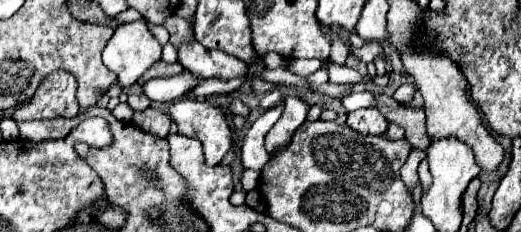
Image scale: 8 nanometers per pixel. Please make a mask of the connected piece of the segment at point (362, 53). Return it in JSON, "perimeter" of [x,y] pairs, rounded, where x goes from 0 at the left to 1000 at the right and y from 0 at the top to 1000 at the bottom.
{"perimeter":[[[706,185],[702,211],[679,211],[676,220],[687,237],[687,254],[699,254],[699,272],[710,272],[718,263],[722,246],[731,241],[739,259],[737,211],[729,185]]]}

